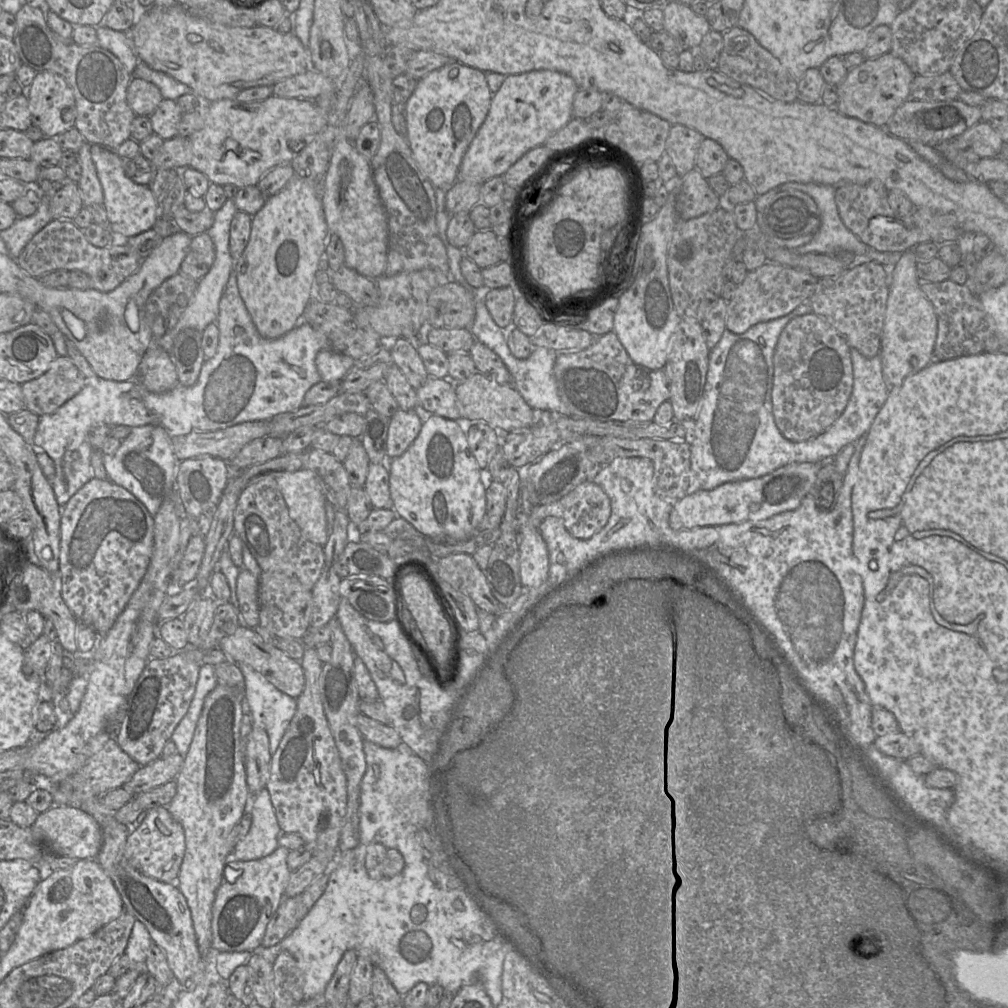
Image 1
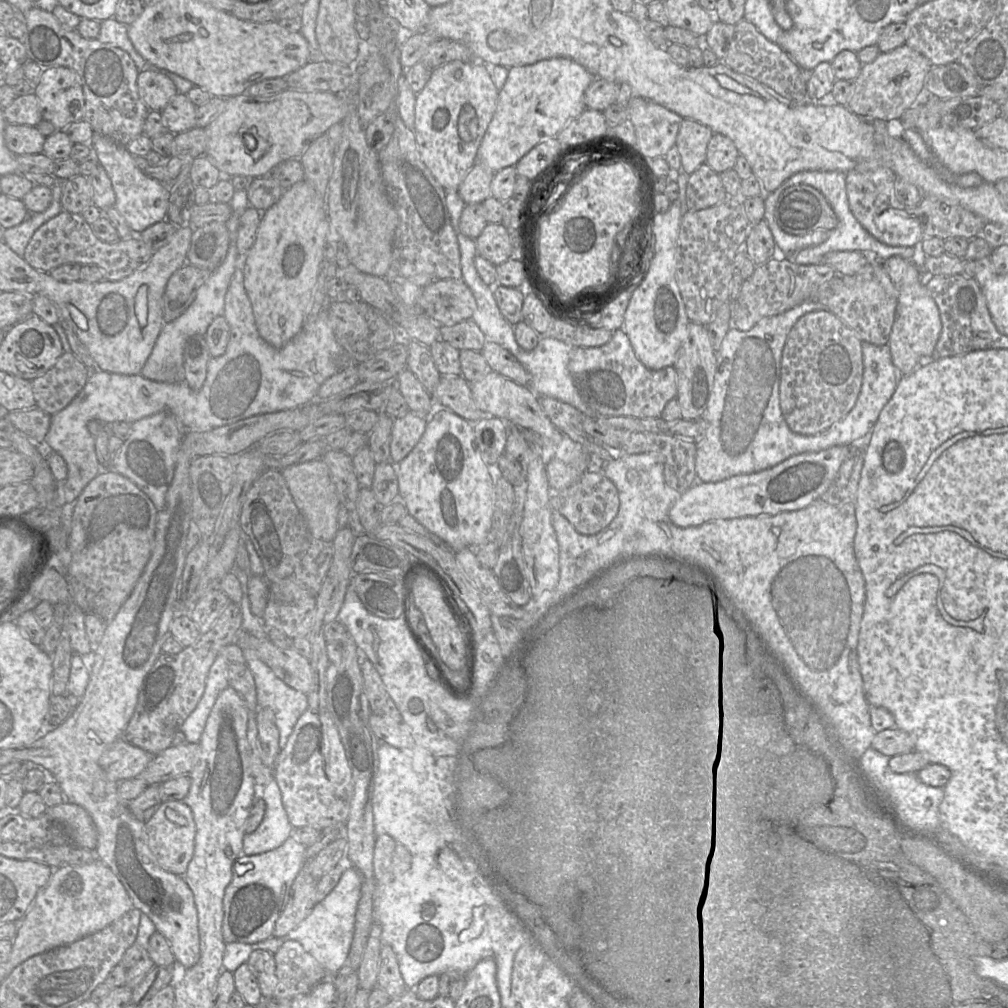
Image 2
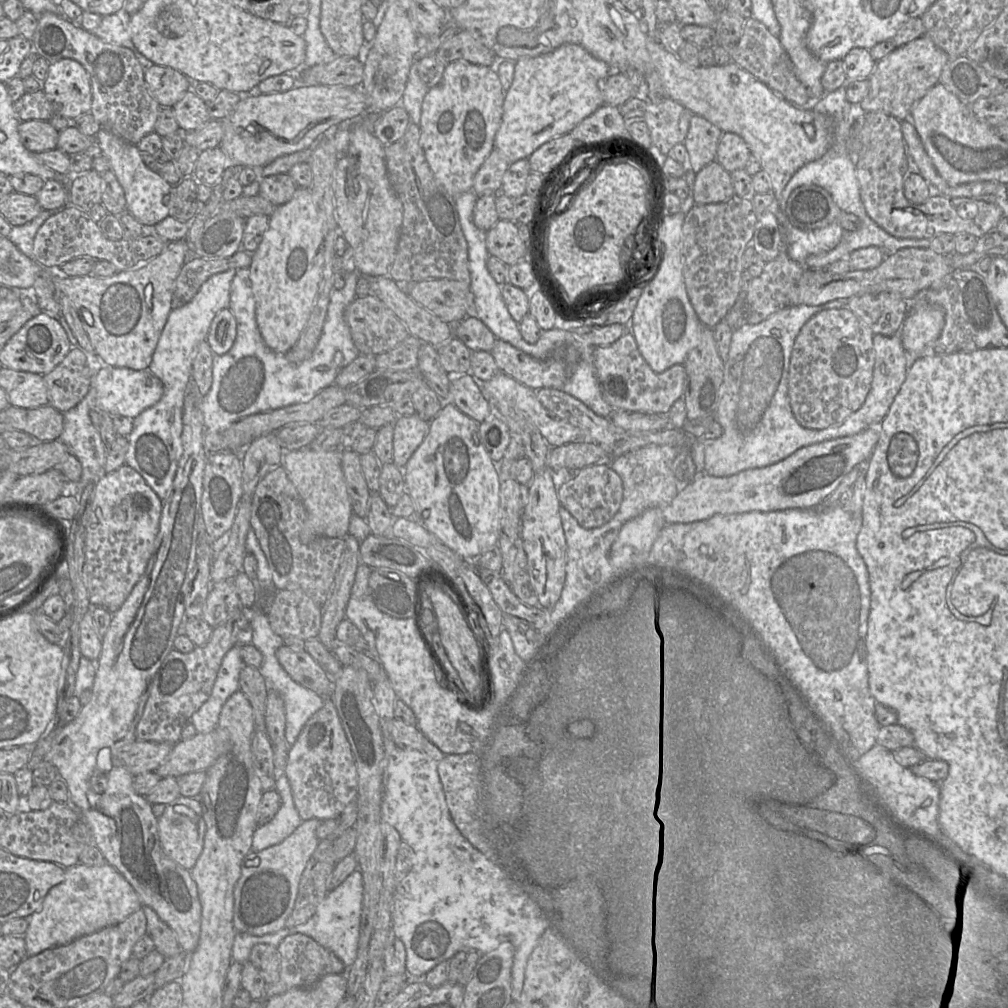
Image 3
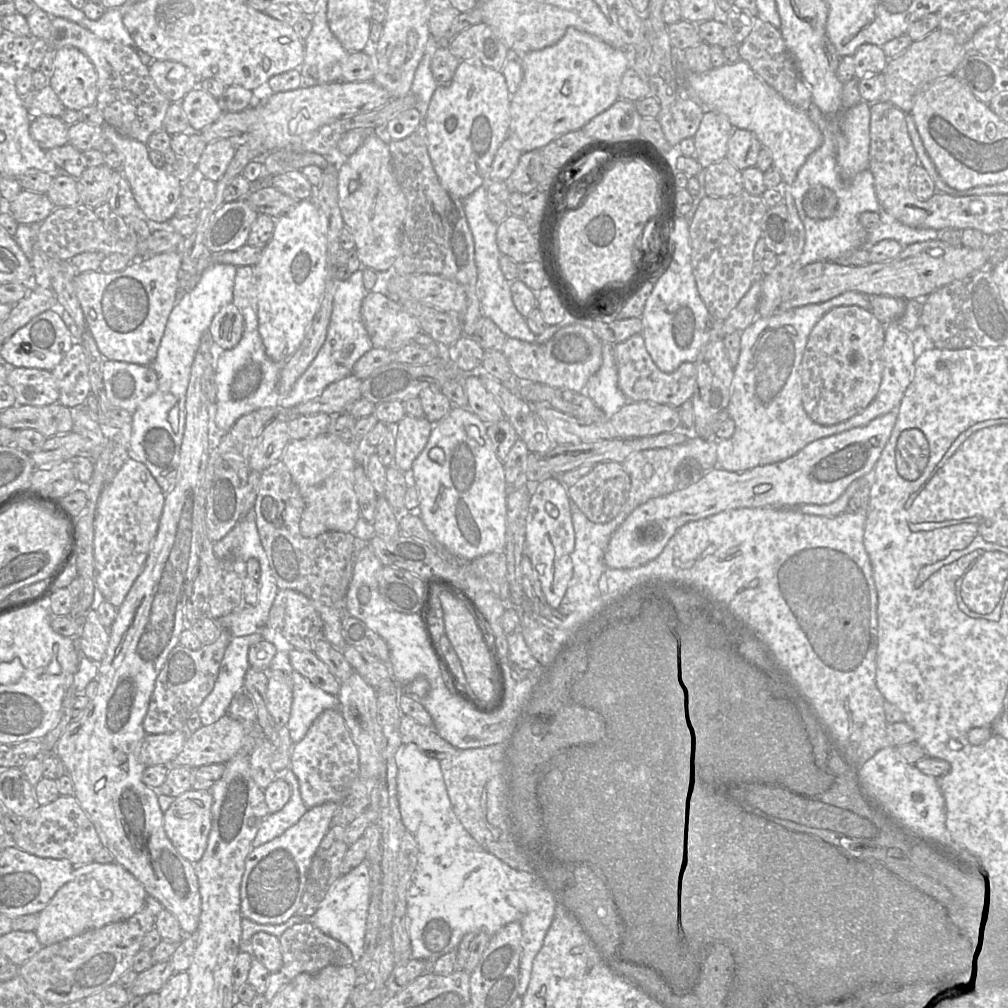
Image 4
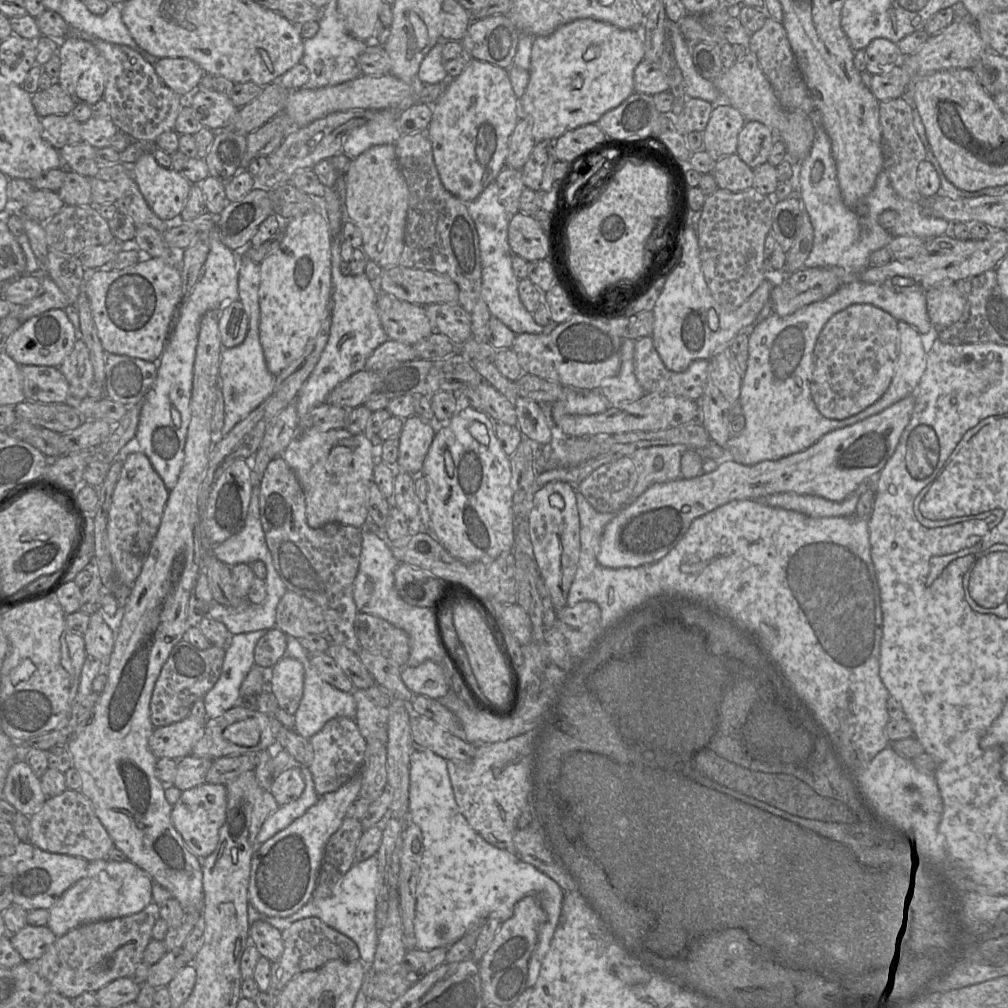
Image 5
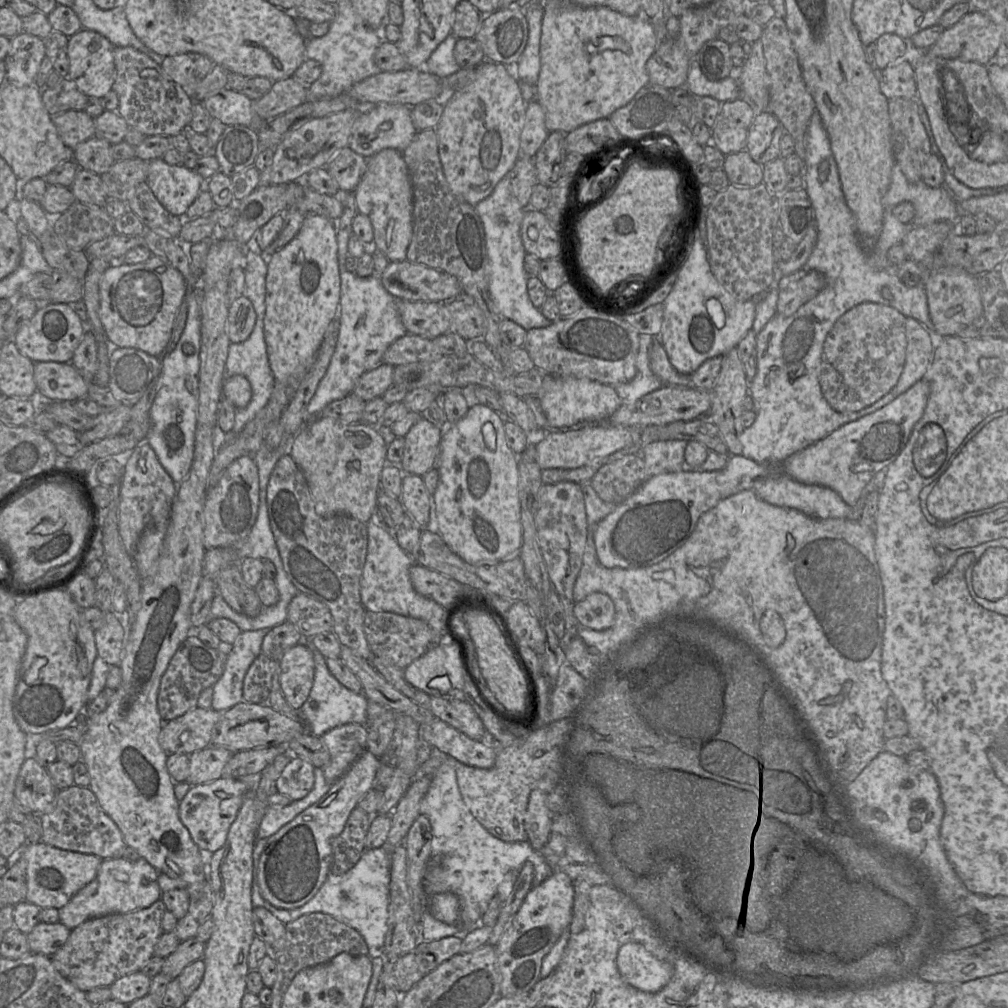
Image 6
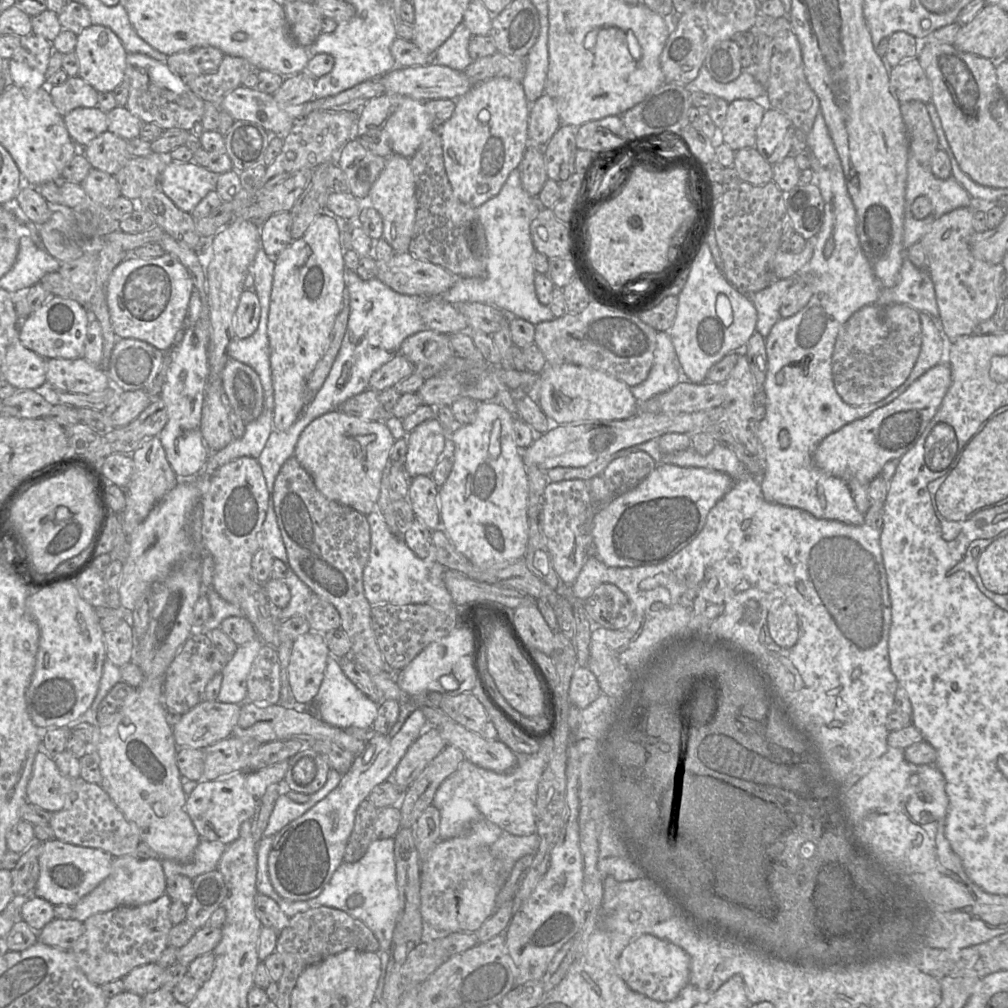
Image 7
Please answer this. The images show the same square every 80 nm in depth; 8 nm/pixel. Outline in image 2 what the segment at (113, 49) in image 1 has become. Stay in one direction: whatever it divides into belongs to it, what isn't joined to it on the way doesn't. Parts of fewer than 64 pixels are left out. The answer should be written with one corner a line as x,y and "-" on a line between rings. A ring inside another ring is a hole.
113,17
101,21
100,32
97,39
126,51
132,58
139,72
151,66
134,48
129,36
128,25
118,22

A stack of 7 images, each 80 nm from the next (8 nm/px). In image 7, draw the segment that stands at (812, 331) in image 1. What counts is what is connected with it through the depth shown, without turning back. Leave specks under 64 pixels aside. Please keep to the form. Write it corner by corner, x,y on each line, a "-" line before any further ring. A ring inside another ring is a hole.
873,303
854,312
841,326
832,354
834,387
853,406
887,397
909,376
922,343
920,312
906,304

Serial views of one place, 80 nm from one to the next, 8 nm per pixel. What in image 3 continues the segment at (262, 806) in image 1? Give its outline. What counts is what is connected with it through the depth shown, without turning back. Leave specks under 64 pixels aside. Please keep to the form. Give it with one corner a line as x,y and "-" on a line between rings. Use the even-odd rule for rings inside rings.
284,773
276,777
274,789
281,797
281,806
269,822
257,827
250,852
259,852
281,843
303,821
294,805
290,783

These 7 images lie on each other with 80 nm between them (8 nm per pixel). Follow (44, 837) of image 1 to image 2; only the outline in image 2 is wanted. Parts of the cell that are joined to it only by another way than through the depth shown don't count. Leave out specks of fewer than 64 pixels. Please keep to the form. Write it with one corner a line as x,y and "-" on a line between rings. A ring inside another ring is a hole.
65,801
47,808
46,814
65,827
71,841
79,847
95,850
98,833
95,824
82,807

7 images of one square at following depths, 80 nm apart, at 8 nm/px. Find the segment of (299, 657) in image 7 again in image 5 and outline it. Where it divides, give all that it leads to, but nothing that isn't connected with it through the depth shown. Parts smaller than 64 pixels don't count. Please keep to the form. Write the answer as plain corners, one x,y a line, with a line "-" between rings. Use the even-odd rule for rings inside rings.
283,656
272,667
270,690
279,707
294,715
303,695
304,667
297,659

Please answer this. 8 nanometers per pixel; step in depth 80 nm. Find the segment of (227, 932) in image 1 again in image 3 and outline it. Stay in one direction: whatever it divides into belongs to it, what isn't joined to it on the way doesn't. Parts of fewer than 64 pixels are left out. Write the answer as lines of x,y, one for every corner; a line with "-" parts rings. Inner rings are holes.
303,820
281,843
259,852
249,852
242,860
241,875
234,888
233,925
237,932
262,936
285,927
298,893
301,875
319,844
316,829
322,820

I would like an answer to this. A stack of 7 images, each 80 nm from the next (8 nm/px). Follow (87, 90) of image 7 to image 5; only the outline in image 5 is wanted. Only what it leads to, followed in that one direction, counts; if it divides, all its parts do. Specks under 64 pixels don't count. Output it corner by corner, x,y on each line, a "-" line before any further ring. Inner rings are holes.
58,82
46,90
35,92
31,101
37,115
41,118
49,115
69,114
77,105

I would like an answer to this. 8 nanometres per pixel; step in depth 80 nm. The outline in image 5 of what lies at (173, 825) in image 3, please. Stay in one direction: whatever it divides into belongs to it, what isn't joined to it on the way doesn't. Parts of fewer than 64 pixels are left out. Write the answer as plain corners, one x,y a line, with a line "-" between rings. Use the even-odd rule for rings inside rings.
204,783
182,791
172,806
171,820
182,836
188,850
200,859
205,859
217,847
219,829
226,819
227,789
223,784

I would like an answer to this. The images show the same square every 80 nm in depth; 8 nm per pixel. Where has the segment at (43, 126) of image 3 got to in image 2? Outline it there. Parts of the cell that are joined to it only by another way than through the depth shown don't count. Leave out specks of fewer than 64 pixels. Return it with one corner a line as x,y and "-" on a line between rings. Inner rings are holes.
7,124
4,132
6,147
15,155
39,154
46,137
35,126

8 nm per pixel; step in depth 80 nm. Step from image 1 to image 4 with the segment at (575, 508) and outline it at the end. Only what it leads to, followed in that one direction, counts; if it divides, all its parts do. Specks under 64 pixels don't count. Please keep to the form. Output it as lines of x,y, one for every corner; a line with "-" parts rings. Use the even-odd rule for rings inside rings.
605,461
596,464
591,471
581,477
573,486
568,488
570,501
594,523
611,521
621,511
627,501
631,488
629,475
624,471
621,463

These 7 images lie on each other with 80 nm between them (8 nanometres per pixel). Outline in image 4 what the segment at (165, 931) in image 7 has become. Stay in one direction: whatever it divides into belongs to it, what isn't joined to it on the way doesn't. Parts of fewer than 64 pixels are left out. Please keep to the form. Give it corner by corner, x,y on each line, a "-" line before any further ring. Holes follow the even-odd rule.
145,906
135,914
133,914
131,917
128,919
118,921
118,922
113,922
107,925
104,925
99,928
87,930
77,936
62,940
60,942
51,944
49,946
42,947
42,949
36,953
34,956
32,956
29,960
24,962
21,966
18,968
18,974
24,978
24,980
27,983
27,986
29,989
37,995
40,999
44,1000
47,1003
50,1004
55,1004
55,1005
62,1005
66,1004
69,1002
74,1002
80,999
85,999
101,990
104,988
114,984
117,982
117,980
128,970
131,970
132,962
134,956
141,950
141,942
144,937
144,935
152,928
154,927
154,922
155,922
156,916
154,916
151,911
146,908

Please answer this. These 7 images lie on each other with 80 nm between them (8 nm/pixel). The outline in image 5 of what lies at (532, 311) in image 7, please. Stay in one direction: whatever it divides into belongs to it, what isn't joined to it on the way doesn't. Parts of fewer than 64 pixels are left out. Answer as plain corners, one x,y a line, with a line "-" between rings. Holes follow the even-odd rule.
495,179
471,202
465,202
472,217
479,237
482,263
482,297
493,317
503,322
516,335
523,333
548,334
558,323
550,321
546,326
537,324
533,313
527,311
522,304
519,293
519,279
512,268
513,251
508,241
508,227
514,215
509,215
498,199
498,186

